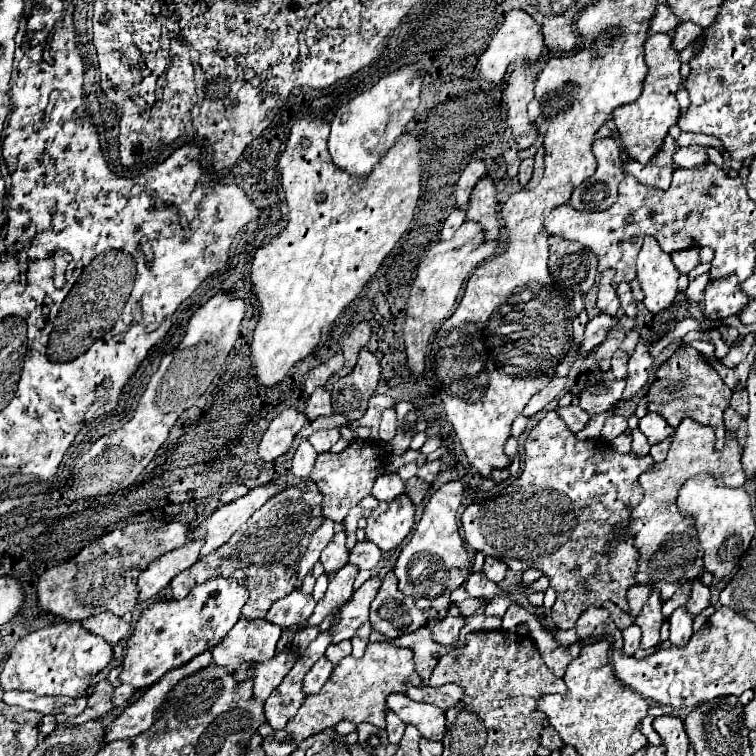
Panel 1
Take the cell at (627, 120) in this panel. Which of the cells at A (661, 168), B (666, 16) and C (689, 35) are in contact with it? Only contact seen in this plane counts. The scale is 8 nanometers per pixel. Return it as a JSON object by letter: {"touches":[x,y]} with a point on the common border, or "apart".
{"A":{"touches":[651,158]},"B":{"touches":[658,33]},"C":{"touches":[671,44]}}

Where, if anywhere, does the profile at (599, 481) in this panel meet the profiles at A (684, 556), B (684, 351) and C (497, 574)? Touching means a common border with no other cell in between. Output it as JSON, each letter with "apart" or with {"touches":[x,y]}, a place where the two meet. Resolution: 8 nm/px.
{"A":{"touches":[626,522]},"B":"apart","C":{"touches":[498,559]}}

